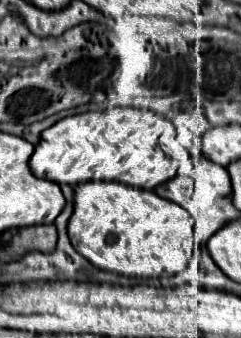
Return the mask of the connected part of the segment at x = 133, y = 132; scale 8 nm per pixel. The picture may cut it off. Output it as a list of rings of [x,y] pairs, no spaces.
[[[114,107],[78,113],[42,131],[40,143],[30,157],[30,169],[36,177],[54,183],[118,181],[138,189],[154,189],[176,175],[176,129],[162,115],[146,109]]]

